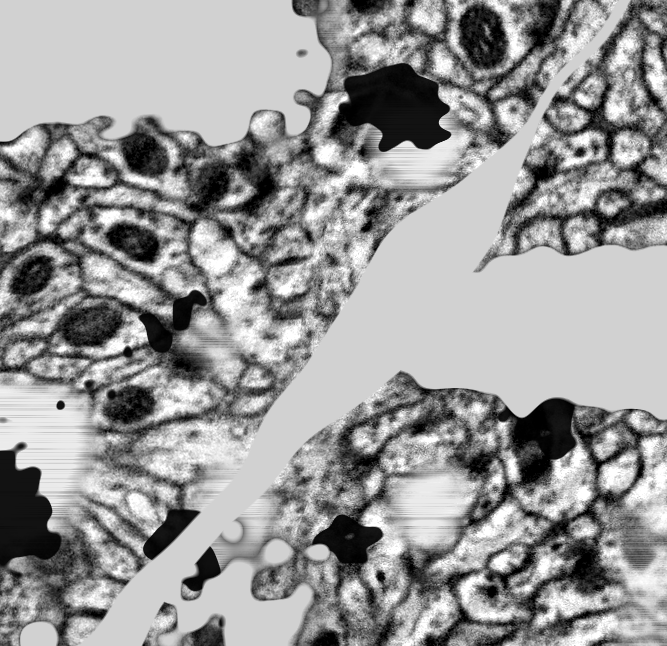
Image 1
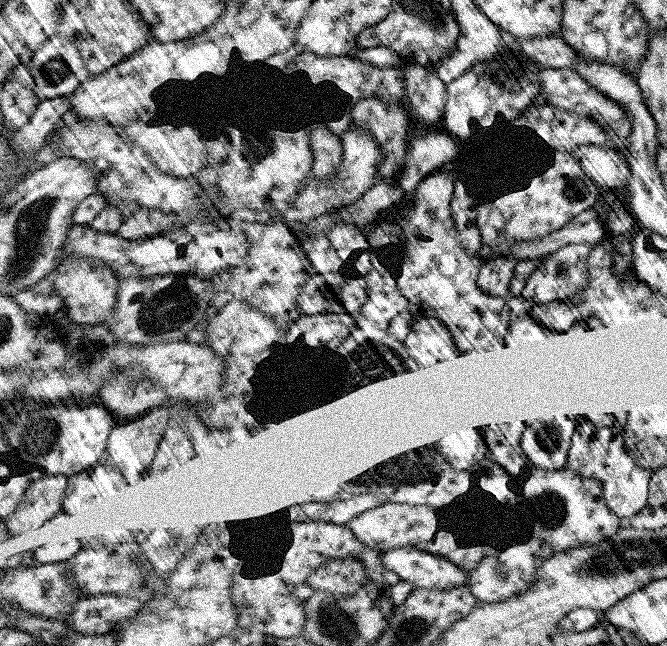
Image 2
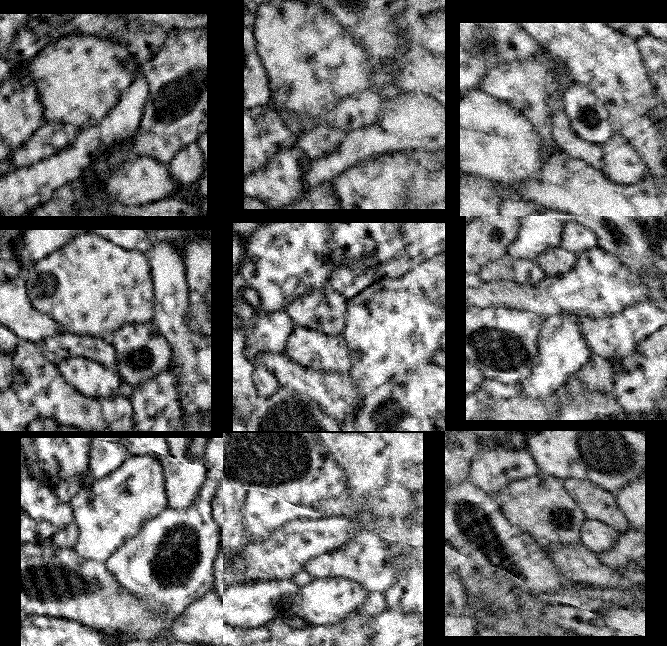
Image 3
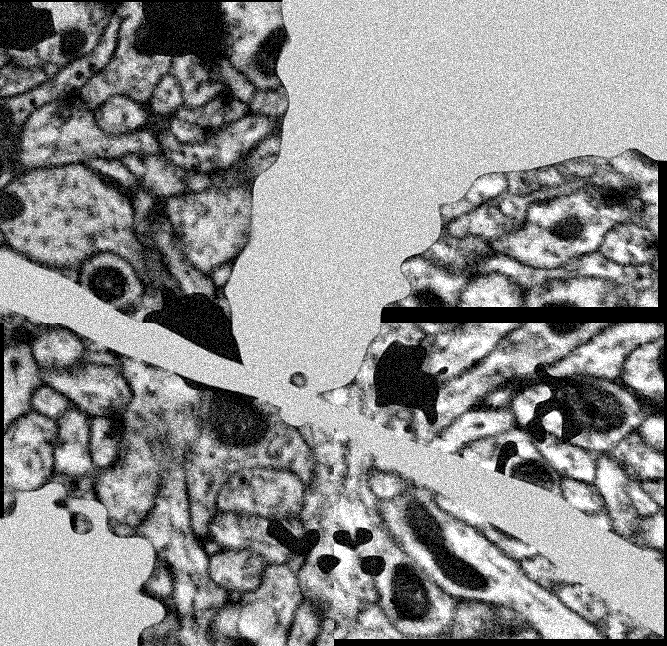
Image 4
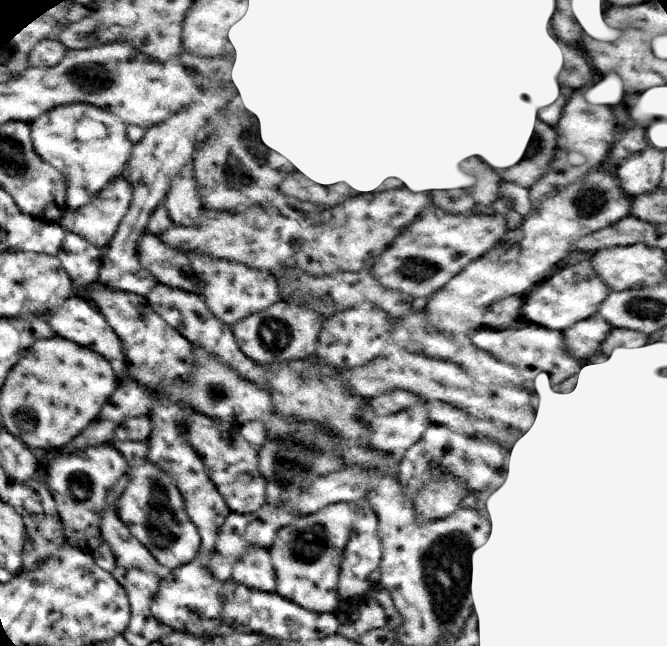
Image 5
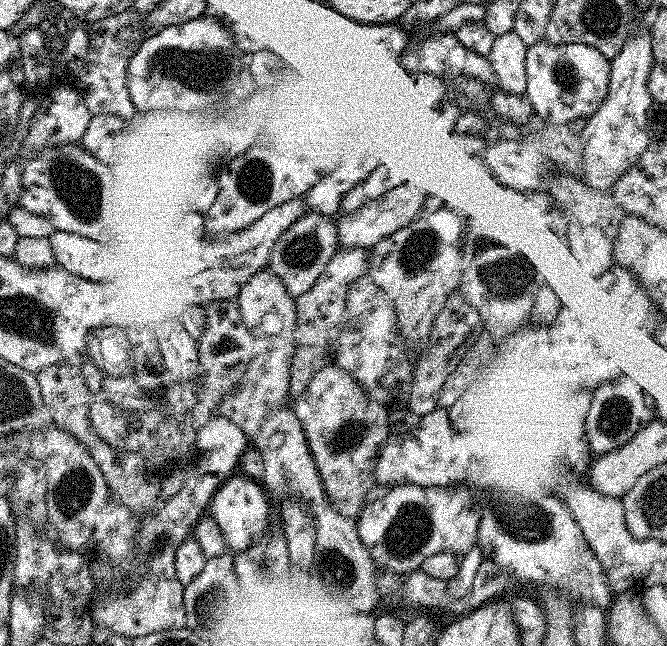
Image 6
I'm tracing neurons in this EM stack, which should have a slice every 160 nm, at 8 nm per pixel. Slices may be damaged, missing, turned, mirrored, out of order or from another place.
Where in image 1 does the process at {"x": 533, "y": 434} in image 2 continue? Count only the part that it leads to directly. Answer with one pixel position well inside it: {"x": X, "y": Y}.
{"x": 617, "y": 475}

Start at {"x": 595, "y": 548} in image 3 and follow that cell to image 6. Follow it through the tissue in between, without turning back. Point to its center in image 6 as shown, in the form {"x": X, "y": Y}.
{"x": 190, "y": 561}

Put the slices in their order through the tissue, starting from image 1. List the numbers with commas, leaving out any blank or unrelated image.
1, 4, 3, 2, 5, 6

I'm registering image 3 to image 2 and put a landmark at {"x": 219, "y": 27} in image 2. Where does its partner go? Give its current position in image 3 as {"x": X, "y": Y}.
{"x": 430, "y": 51}

